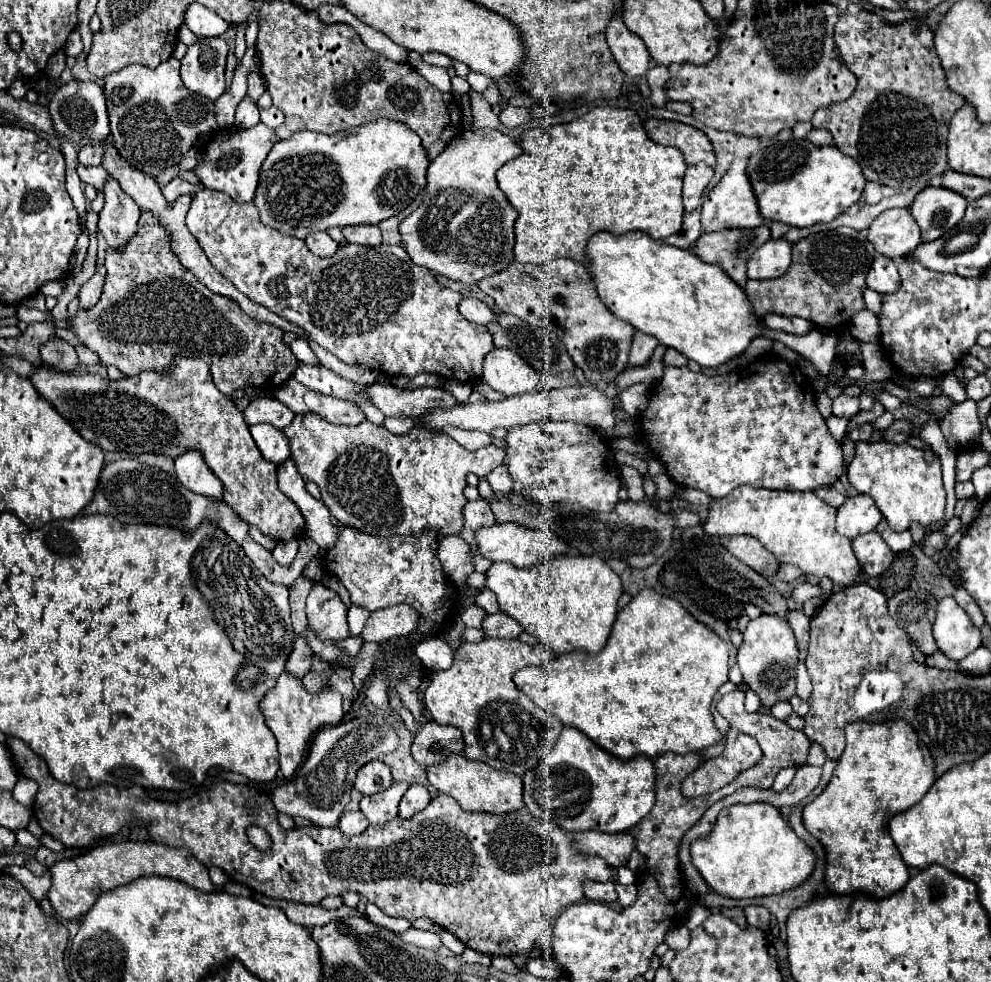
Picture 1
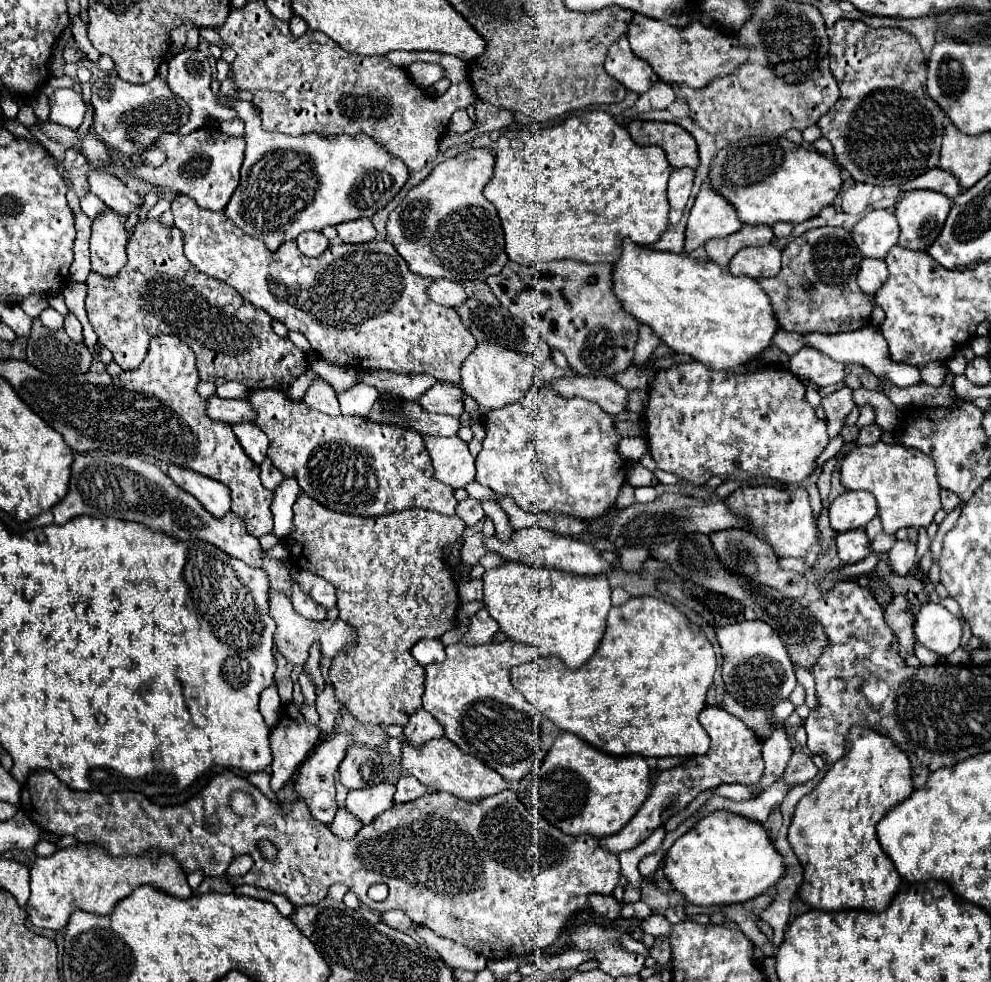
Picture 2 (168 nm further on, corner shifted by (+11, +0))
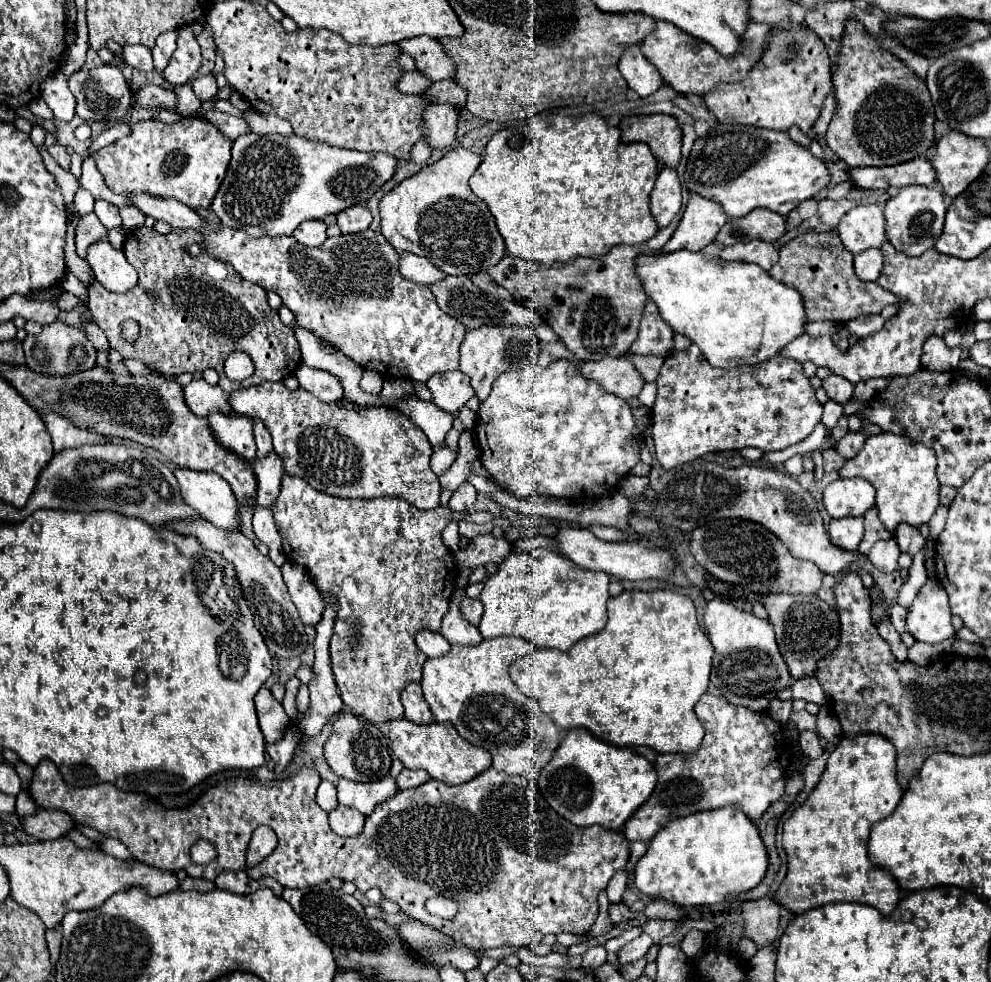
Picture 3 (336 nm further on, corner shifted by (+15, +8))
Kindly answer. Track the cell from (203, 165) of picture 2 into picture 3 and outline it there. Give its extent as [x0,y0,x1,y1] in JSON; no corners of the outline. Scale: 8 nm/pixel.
[92,117,232,209]

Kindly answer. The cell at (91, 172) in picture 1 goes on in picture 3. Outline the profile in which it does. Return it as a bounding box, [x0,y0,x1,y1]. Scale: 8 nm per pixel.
[128,195,204,233]

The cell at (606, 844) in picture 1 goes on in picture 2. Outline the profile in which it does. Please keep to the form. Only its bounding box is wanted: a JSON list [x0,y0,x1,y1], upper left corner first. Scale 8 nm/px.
[600,705,764,855]

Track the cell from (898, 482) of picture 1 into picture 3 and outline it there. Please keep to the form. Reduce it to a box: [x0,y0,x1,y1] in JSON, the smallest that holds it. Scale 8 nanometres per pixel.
[840,433,940,533]

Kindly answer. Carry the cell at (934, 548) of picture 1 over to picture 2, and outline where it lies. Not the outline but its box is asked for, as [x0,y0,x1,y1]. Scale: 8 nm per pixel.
[888,541,916,575]

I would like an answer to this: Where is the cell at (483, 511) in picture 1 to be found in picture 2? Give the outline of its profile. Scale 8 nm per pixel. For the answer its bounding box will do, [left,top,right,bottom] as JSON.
[456,499,484,525]

